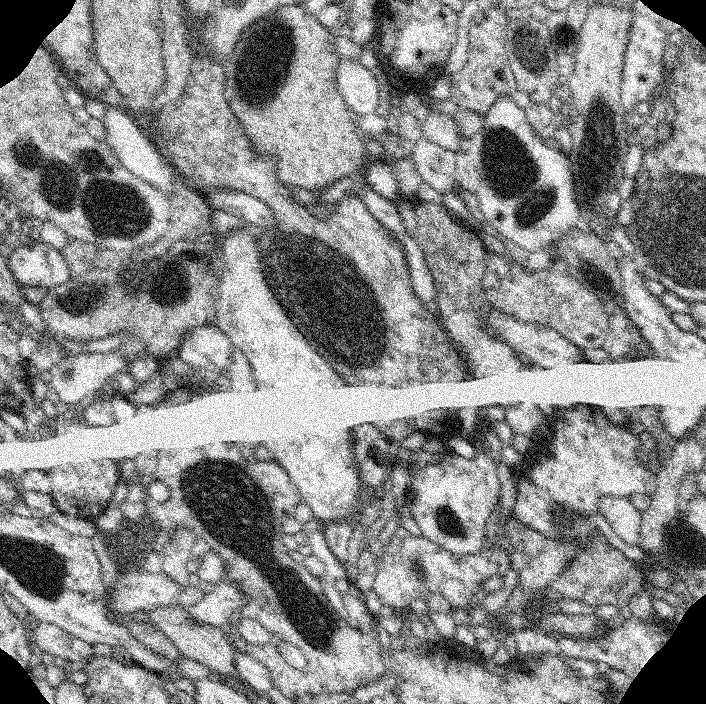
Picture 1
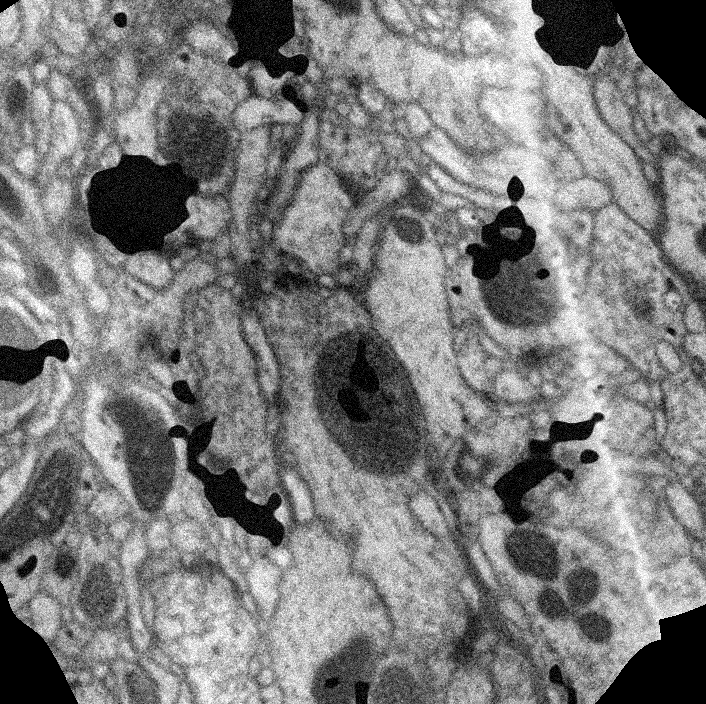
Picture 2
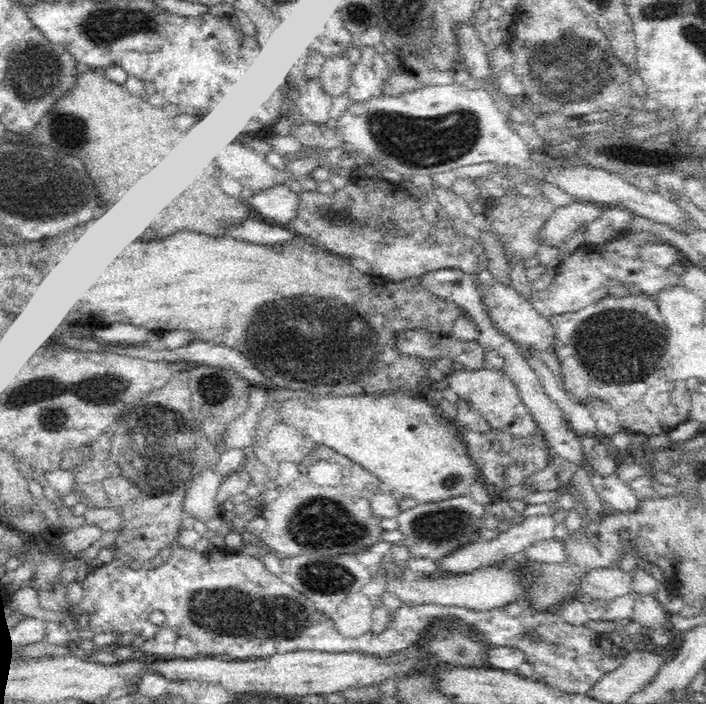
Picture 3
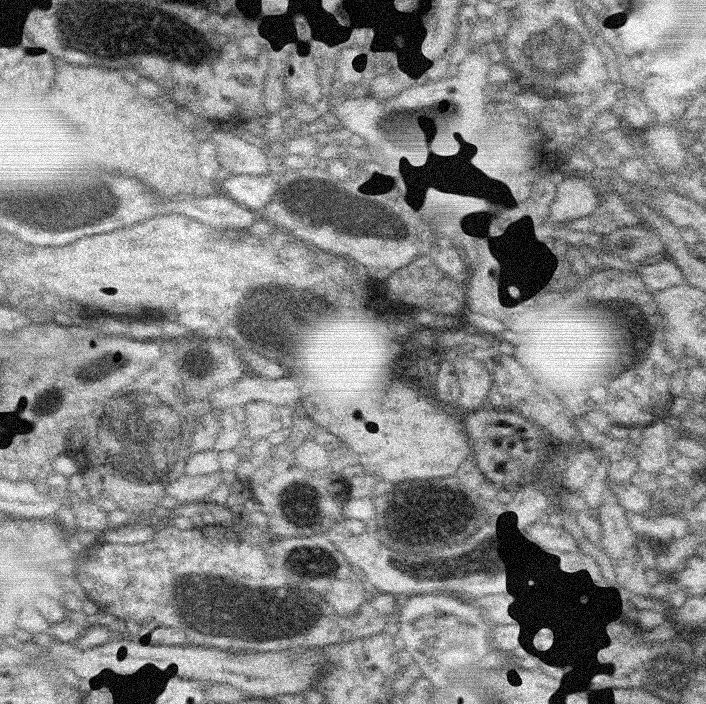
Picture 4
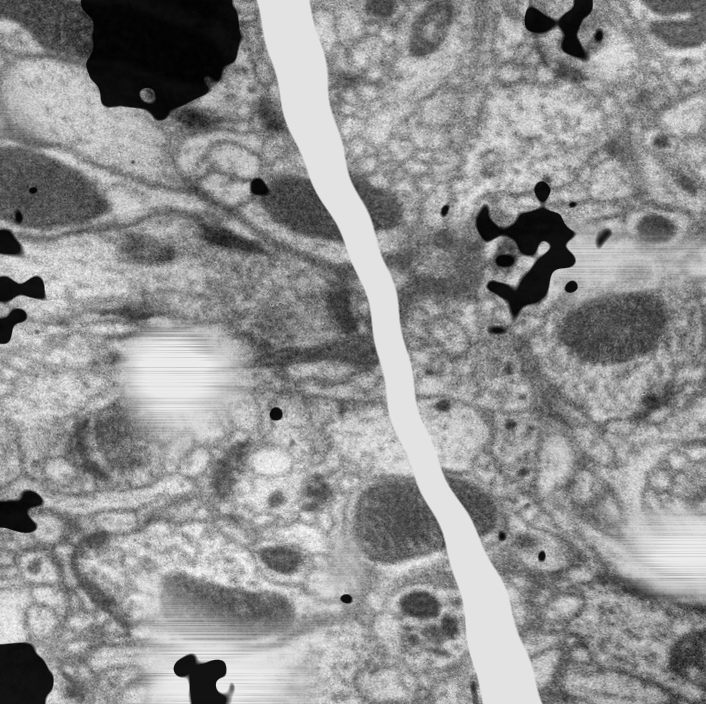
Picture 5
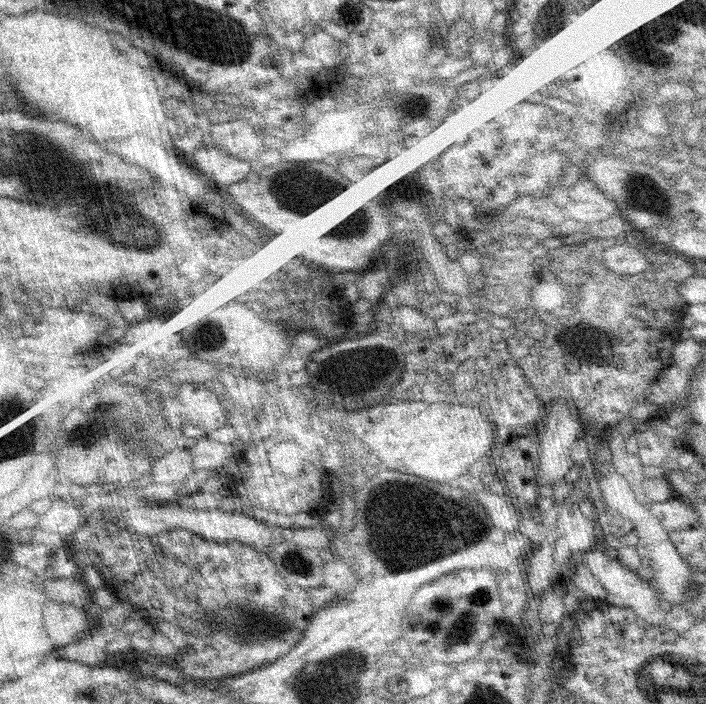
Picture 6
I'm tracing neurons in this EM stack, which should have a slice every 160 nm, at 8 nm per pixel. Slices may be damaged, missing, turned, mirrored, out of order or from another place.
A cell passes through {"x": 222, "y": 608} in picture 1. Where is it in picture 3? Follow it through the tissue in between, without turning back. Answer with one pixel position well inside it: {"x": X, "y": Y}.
{"x": 480, "y": 553}

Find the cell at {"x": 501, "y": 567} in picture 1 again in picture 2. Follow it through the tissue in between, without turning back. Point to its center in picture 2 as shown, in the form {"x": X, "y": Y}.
{"x": 353, "y": 157}

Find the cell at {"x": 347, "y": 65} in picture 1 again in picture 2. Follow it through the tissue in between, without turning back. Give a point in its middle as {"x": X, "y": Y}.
{"x": 263, "y": 577}

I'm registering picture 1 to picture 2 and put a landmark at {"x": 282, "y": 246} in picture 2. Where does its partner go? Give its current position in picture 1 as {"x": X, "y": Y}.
{"x": 458, "y": 450}

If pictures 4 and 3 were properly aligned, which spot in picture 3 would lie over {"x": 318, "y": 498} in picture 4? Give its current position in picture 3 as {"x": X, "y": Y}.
{"x": 330, "y": 508}

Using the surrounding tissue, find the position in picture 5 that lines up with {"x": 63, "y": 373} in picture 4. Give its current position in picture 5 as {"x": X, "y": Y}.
{"x": 55, "y": 376}

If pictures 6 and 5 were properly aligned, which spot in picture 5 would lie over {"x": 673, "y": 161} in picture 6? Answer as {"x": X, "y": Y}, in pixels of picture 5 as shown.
{"x": 690, "y": 133}

